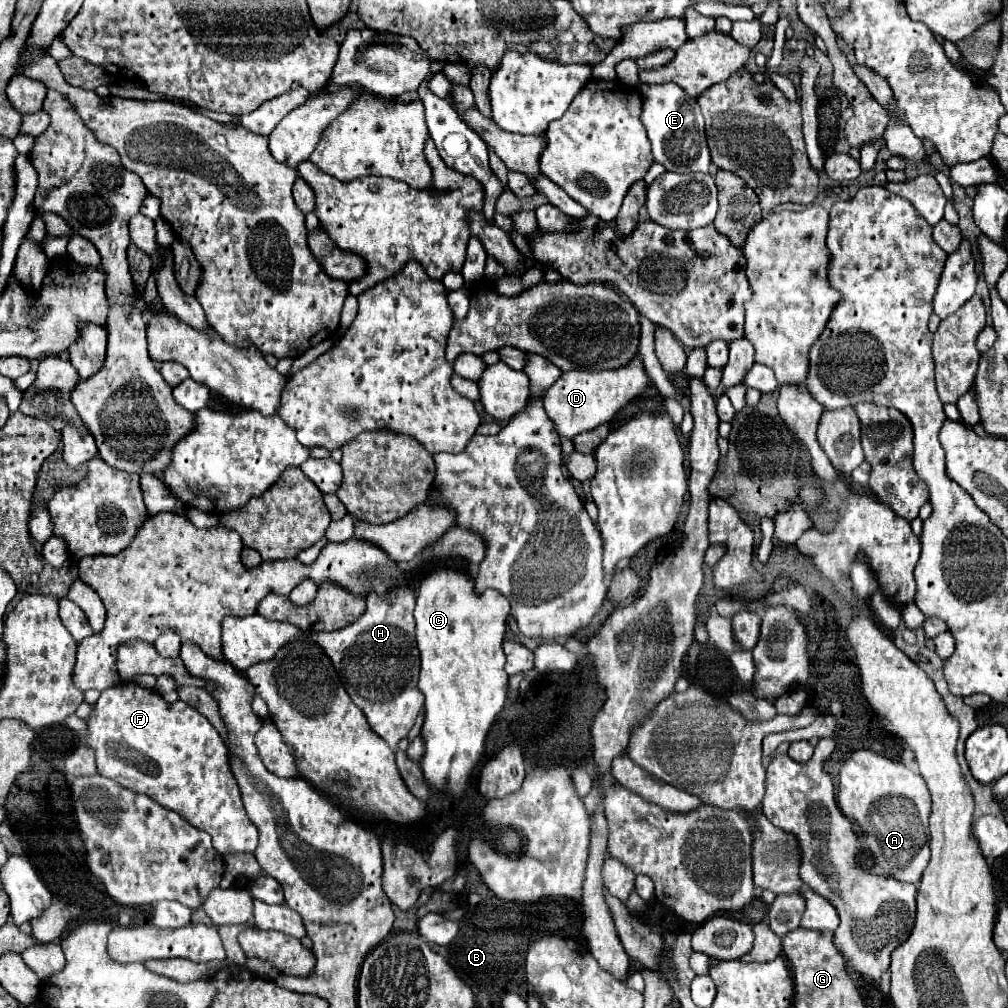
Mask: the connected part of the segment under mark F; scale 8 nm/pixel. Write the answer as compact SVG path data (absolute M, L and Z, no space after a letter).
M125 682L101 692L87 724L89 746L95 750L101 776L131 780L119 784L153 798L179 812L195 828L209 832L219 854L255 852L259 832L241 804L237 782L229 770L227 748L203 714L183 700L171 704L149 688Z

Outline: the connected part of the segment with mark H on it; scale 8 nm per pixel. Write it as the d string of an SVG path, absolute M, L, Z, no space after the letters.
M395 588L387 596L371 594L371 598L367 598L367 610L357 622L337 632L321 632L307 636L311 644L319 644L319 648L325 650L337 674L341 676L343 684L347 686L351 700L363 710L371 730L377 736L381 736L391 750L397 750L397 742L407 736L407 732L415 724L417 714L423 708L423 694L415 688L419 678L419 650L415 644L413 606L415 606L415 594L411 588Z

